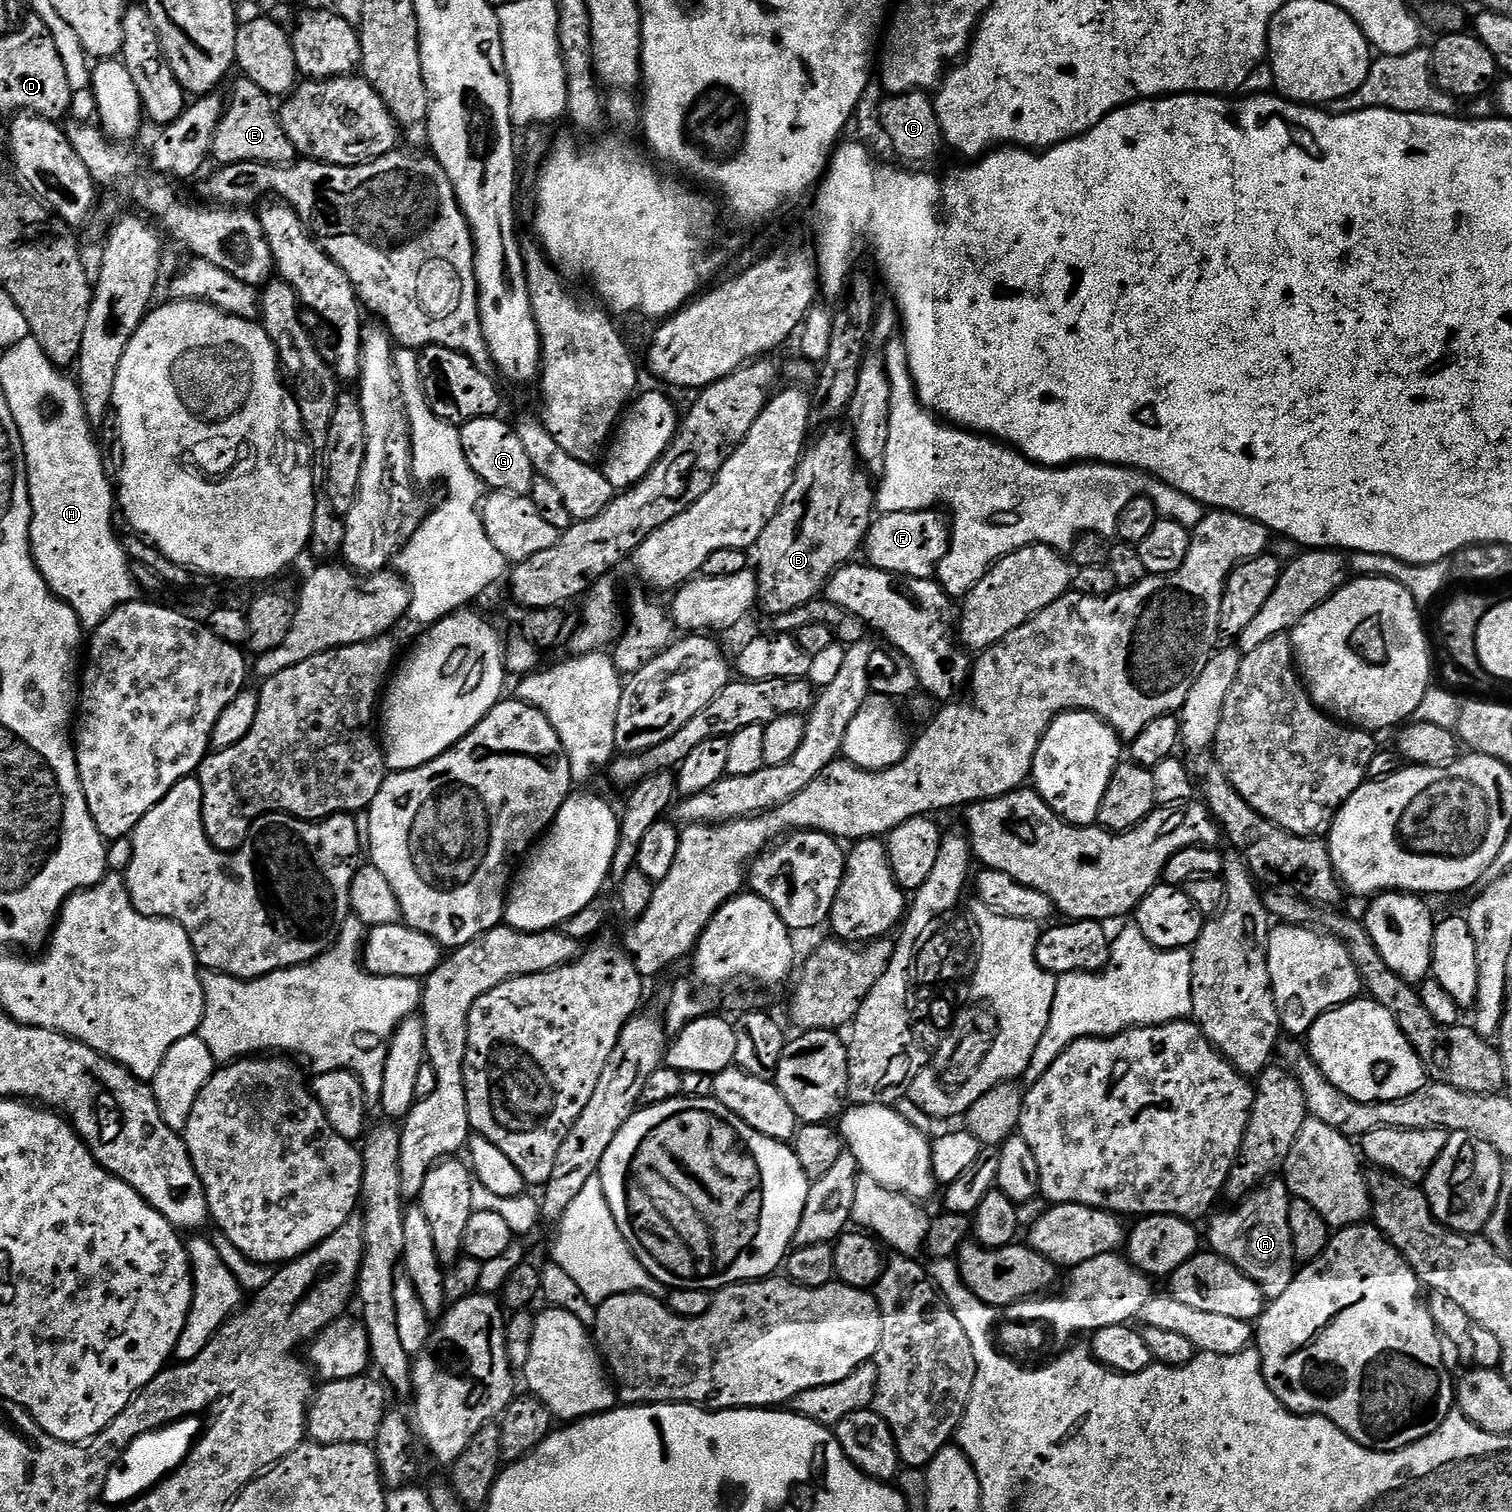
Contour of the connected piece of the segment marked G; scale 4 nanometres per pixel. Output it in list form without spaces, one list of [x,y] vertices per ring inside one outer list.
[[[483,416],[468,421],[459,429],[466,462],[469,463],[472,472],[478,474],[489,489],[517,494],[527,493],[532,486],[534,475],[532,463],[526,455],[522,442],[518,442],[515,427],[500,419],[496,416]]]

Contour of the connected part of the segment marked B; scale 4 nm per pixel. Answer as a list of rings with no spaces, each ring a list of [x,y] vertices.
[[[838,426],[829,427],[832,429],[830,429],[829,432],[822,433],[821,436],[817,438],[816,445],[814,445],[815,444],[815,440],[814,440],[814,443],[811,445],[811,447],[809,447],[807,451],[805,451],[804,455],[801,456],[800,465],[798,466],[798,470],[796,471],[796,477],[794,478],[794,482],[790,486],[790,490],[786,490],[786,498],[782,502],[782,506],[774,514],[774,518],[770,518],[770,522],[766,526],[766,530],[762,530],[762,534],[760,535],[760,541],[758,541],[756,545],[754,545],[755,551],[758,551],[758,560],[759,560],[758,566],[756,566],[757,580],[759,582],[759,594],[757,596],[758,606],[760,610],[763,609],[767,613],[766,614],[767,617],[771,618],[771,617],[777,616],[778,614],[789,613],[790,610],[794,610],[795,608],[797,608],[798,606],[802,606],[806,602],[810,602],[811,600],[817,599],[817,597],[819,597],[821,593],[823,593],[825,589],[827,589],[828,580],[831,579],[831,577],[835,574],[835,572],[839,568],[849,563],[849,561],[851,561],[853,557],[855,557],[852,555],[854,555],[855,552],[859,550],[859,548],[861,551],[862,545],[868,539],[868,529],[872,527],[872,521],[874,519],[874,509],[876,508],[876,492],[874,491],[874,484],[873,484],[873,481],[872,481],[872,484],[870,481],[868,481],[868,479],[870,479],[869,473],[865,471],[865,469],[862,467],[860,463],[860,457],[856,455],[856,442],[855,440],[852,439],[851,431],[849,431],[847,427],[844,427],[844,428],[834,428],[834,427],[838,427]]]

